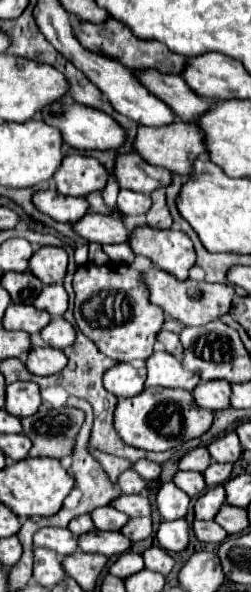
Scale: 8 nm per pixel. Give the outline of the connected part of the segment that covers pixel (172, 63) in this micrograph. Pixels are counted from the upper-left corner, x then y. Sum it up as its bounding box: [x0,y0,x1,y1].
[76,17,186,75]

